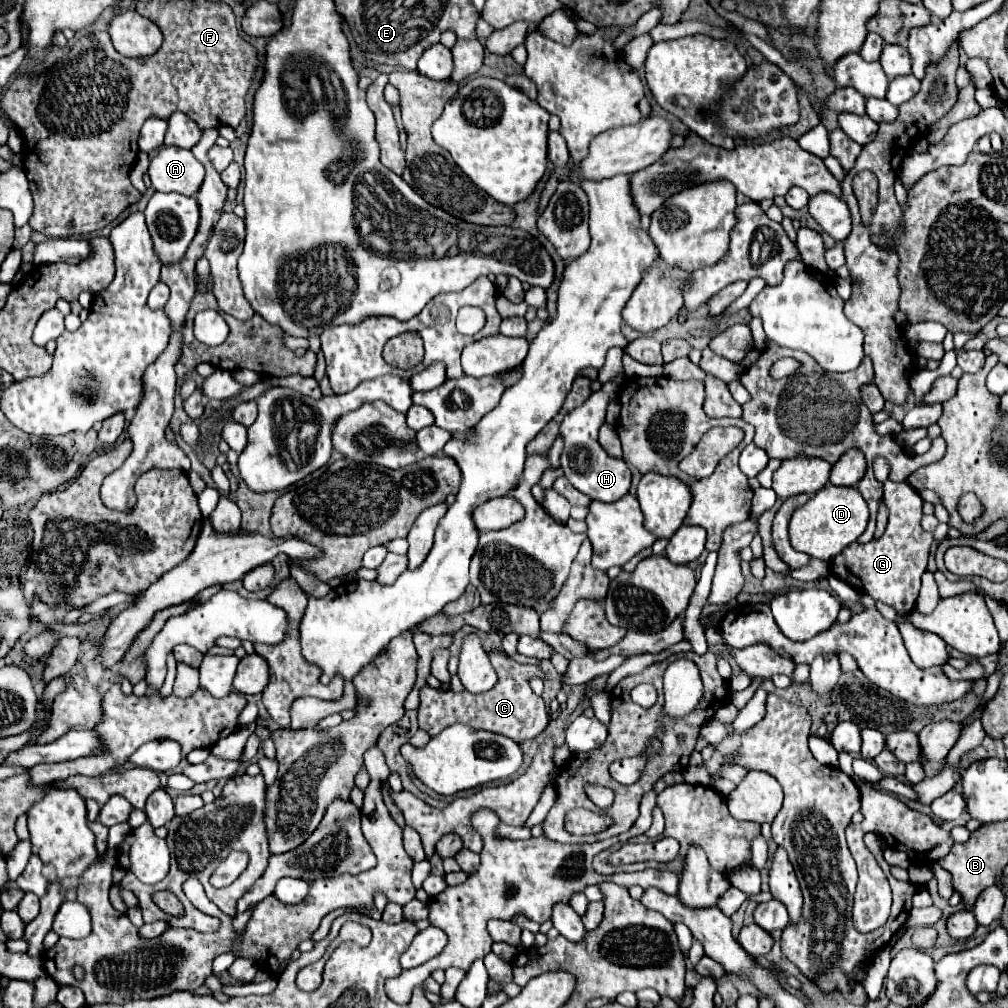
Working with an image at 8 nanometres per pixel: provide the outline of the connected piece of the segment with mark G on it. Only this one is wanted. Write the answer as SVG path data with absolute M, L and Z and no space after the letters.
M884 482L884 505L888 509L888 525L880 539L872 539L870 543L850 543L842 555L836 555L830 561L832 573L842 579L844 583L852 585L854 589L870 595L872 599L880 599L892 605L898 613L914 611L918 591L920 591L920 577L928 567L928 555L932 545L932 533L926 533L920 527L924 517L922 513L922 497L906 482Z

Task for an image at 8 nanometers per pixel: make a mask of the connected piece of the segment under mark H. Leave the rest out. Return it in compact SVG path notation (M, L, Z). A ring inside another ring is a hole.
M612 381L604 383L602 389L594 391L582 407L570 411L560 427L560 433L562 433L564 443L566 443L562 457L560 457L560 463L562 463L566 479L580 493L588 495L594 501L604 501L604 503L612 503L612 501L618 501L620 497L624 497L628 493L630 481L632 481L632 473L630 473L628 465L622 459L614 459L614 457L606 455L606 451L598 443L598 429L604 423L606 405L616 391L618 391L616 383L612 383Z

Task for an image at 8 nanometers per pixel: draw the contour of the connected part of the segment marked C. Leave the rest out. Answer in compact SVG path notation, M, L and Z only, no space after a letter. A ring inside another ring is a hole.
M494 649L487 655L498 674L498 683L494 685L494 689L480 695L474 695L468 691L454 693L454 691L442 691L442 689L432 689L432 687L424 687L420 691L418 723L420 723L420 729L424 729L430 737L436 737L442 729L454 723L464 723L474 729L494 731L494 733L514 739L516 743L522 743L524 739L532 739L546 729L548 713L546 713L544 699L536 695L528 685L530 677L534 675L544 677L542 671L536 669L534 665L520 665L518 661L508 657L502 649Z

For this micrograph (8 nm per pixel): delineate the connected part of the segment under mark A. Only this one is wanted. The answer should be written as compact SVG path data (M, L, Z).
M166 147L150 161L148 175L156 191L176 191L192 197L204 181L204 165L190 149Z

